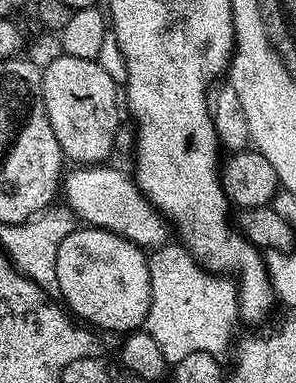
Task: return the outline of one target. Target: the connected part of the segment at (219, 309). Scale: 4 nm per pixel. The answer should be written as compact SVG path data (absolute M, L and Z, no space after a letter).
M156 249L147 263L151 273L151 307L145 323L146 333L163 349L171 364L185 360L193 352L223 356L227 349L232 349L237 336L235 325L241 322L236 283L222 273L208 270L190 250L169 249Z

